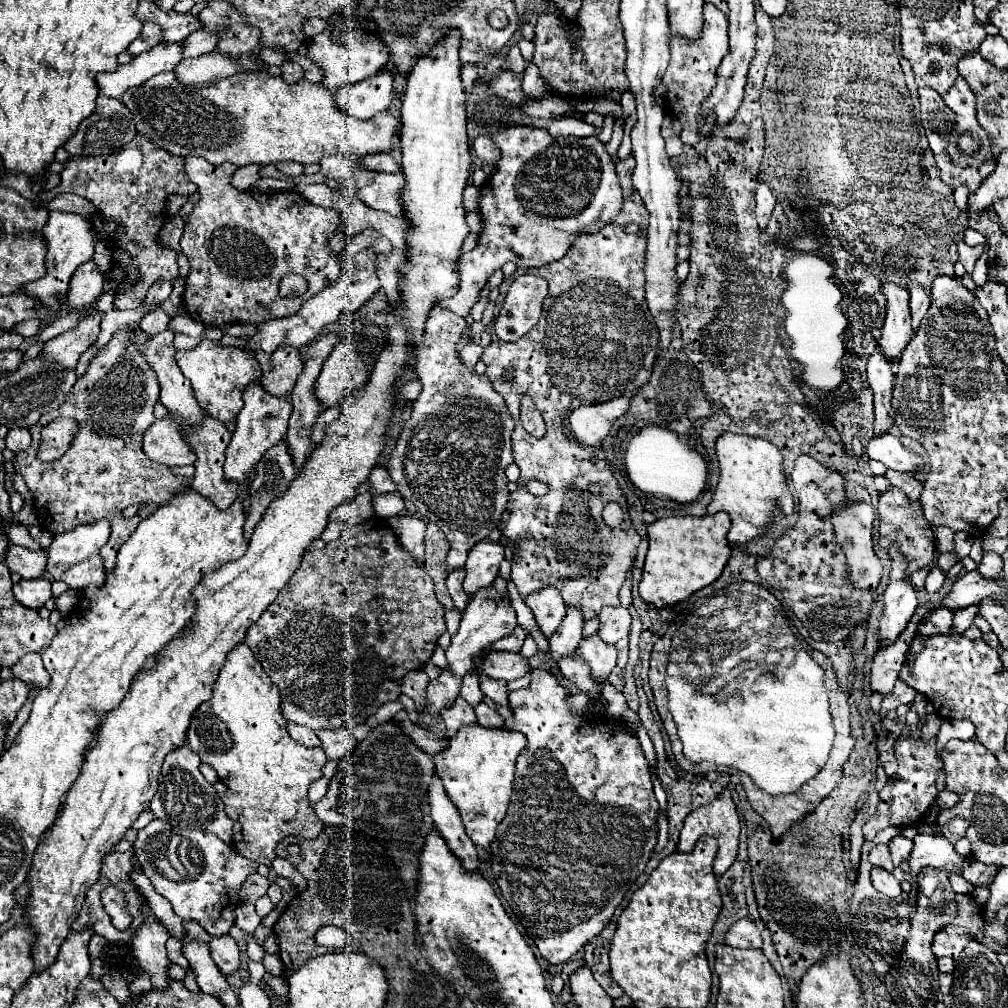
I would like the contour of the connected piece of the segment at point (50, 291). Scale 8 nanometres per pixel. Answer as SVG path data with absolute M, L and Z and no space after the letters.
M50 212L48 222L42 230L44 242L46 242L46 276L36 280L36 282L28 282L24 284L20 290L34 298L38 304L42 304L44 308L50 308L54 312L60 310L64 296L68 294L68 284L72 274L76 272L76 268L82 262L88 262L94 254L94 234L90 230L90 222L78 214L68 214L68 212Z

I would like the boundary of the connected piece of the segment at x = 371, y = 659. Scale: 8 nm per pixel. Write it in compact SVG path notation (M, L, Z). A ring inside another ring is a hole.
M370 518L370 520L366 520L362 524L350 526L338 540L328 542L324 548L308 550L302 556L300 568L292 574L288 584L280 590L278 598L264 610L264 616L260 616L260 620L256 624L252 624L252 628L248 628L248 636L244 638L244 642L252 648L254 656L260 660L262 668L266 670L266 674L278 686L278 690L282 694L282 714L284 714L284 718L292 720L296 724L308 726L312 730L322 730L322 728L340 728L340 726L352 728L356 724L364 724L366 718L372 716L384 702L398 700L398 696L400 696L400 682L402 682L404 674L408 670L424 668L424 664L430 660L430 656L432 656L432 652L436 648L438 636L444 634L444 632L446 632L444 606L436 600L432 578L398 544L392 528L388 526L388 522L384 518ZM414 648L424 648L424 652L418 654Z

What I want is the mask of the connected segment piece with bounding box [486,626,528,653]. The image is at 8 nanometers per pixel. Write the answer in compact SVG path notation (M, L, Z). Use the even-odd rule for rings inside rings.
M516 626L516 630L514 630L512 634L504 636L502 640L496 640L496 642L494 642L486 652L509 651L518 653L521 651L522 642L524 642L526 636L528 636L528 632L526 632L524 628L520 628L520 626Z

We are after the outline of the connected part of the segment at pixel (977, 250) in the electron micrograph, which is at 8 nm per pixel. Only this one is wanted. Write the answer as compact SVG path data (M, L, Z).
M960 240L958 244L958 254L960 254L960 262L964 264L964 268L966 268L966 272L968 274L972 274L972 270L974 270L974 264L976 264L976 260L980 258L980 254L982 254L982 246L968 246L964 240Z

